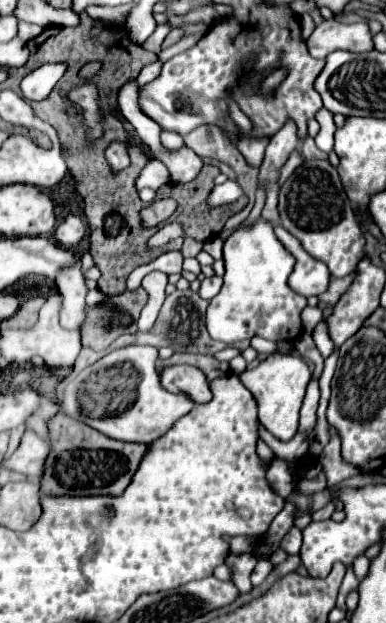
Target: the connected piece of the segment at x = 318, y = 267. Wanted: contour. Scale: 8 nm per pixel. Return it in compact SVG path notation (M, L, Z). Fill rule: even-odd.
M276 225L274 233L280 239L280 243L296 259L296 265L294 265L294 271L292 271L292 275L288 279L288 285L294 287L294 291L298 291L298 295L302 295L302 297L322 295L324 291L328 291L328 283L330 283L328 267L322 261L310 257L304 251L302 243L294 235L290 235L282 225Z

